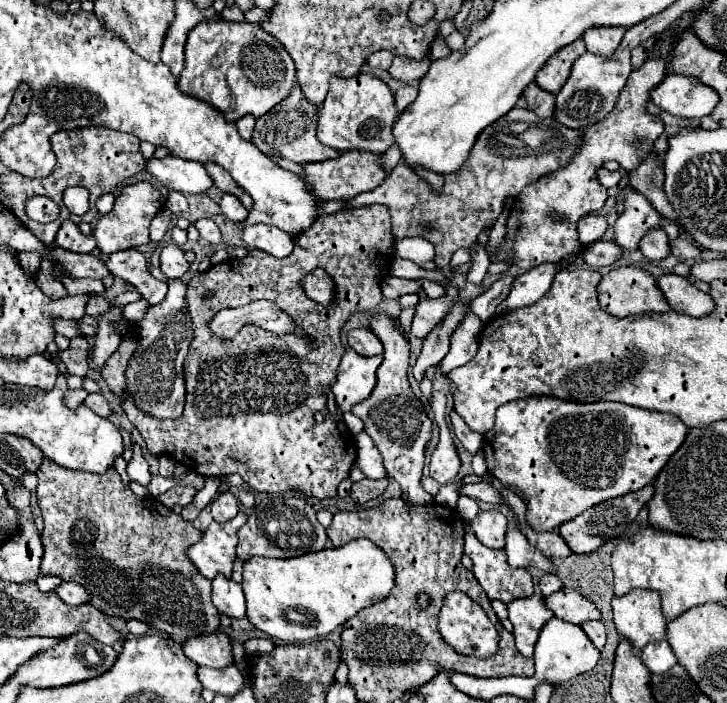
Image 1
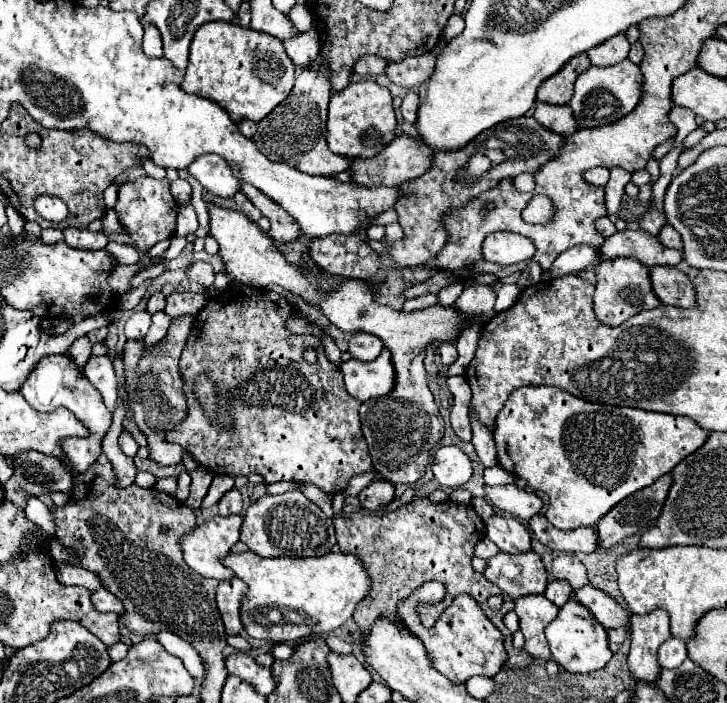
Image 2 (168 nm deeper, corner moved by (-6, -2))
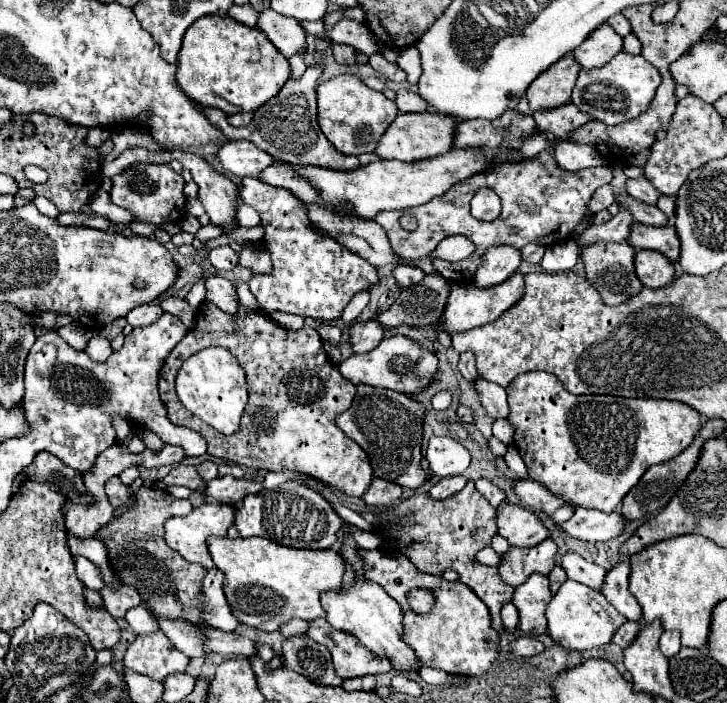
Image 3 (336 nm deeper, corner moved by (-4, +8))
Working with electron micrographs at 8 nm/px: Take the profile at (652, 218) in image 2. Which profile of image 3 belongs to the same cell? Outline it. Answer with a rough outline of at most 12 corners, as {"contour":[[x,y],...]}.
{"contour":[[628,179],[626,191],[656,205],[660,191],[646,179]]}

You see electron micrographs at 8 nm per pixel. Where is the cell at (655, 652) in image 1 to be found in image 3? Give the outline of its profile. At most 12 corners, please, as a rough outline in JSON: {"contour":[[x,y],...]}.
{"contour":[[664,631],[660,651],[670,659],[680,651],[680,633]]}

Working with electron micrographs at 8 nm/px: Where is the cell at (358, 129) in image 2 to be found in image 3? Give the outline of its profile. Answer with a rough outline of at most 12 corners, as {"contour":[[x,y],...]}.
{"contour":[[356,75],[318,87],[318,125],[344,155],[374,153],[396,103]]}

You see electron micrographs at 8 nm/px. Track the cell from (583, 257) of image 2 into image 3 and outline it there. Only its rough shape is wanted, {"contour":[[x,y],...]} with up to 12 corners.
{"contour":[[620,209],[608,223],[590,225],[576,241],[626,241],[634,219]]}

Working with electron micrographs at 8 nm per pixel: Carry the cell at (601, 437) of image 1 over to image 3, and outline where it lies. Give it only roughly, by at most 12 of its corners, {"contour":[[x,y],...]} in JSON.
{"contour":[[508,387],[530,479],[620,511],[694,441],[686,403]]}

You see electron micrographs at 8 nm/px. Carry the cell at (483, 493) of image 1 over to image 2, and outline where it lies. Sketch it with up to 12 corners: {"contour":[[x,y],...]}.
{"contour":[[516,485],[484,487],[486,499],[500,511],[530,519],[542,501]]}

